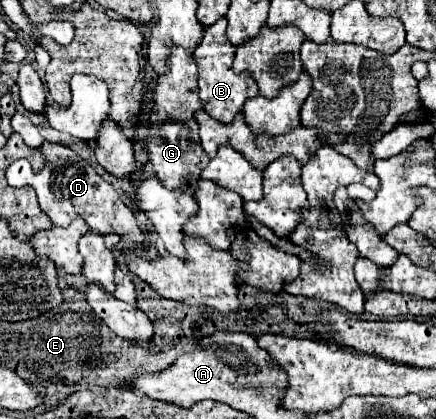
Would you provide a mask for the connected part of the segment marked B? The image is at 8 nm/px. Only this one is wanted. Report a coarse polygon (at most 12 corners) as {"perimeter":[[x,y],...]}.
{"perimeter":[[225,17],[193,51],[203,111],[229,123],[259,93],[247,71],[233,71]]}

